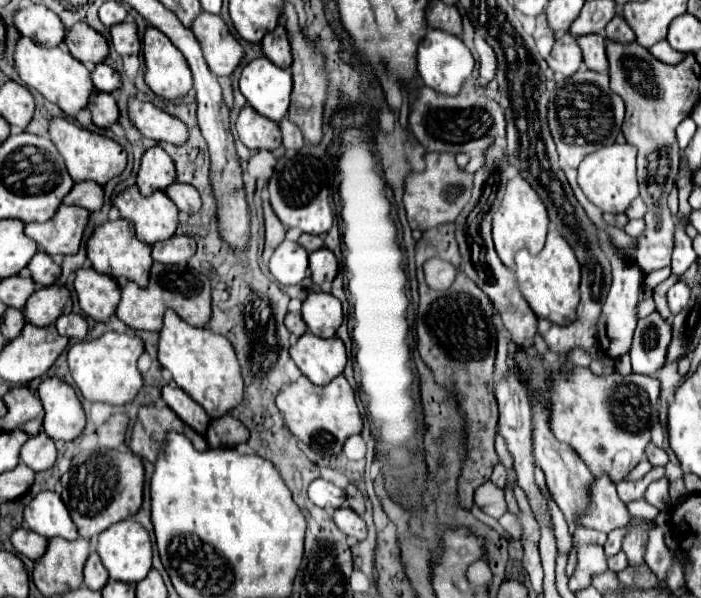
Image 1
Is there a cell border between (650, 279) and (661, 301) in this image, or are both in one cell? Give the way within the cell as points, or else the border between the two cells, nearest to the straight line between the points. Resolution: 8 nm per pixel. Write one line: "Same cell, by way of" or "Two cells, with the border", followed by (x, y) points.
Two cells, with the border (653, 289), (655, 289), (659, 284), (661, 284), (661, 282), (664, 282), (667, 278), (669, 278), (669, 276), (672, 273)

